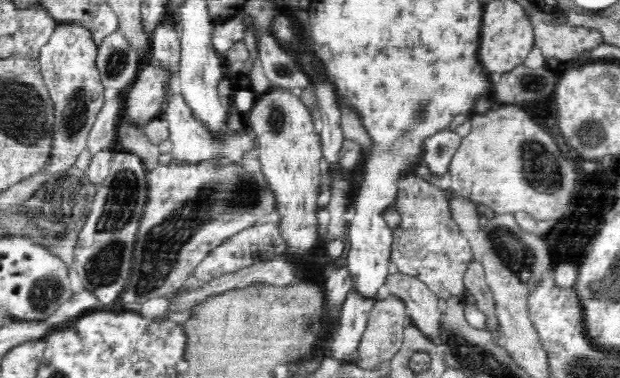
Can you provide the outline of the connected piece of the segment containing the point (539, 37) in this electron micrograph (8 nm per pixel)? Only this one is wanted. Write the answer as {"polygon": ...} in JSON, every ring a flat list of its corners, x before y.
{"polygon":[[535,23,534,44,542,51,544,59,551,61,573,61,595,47,603,45,601,30,589,26,569,24]]}

